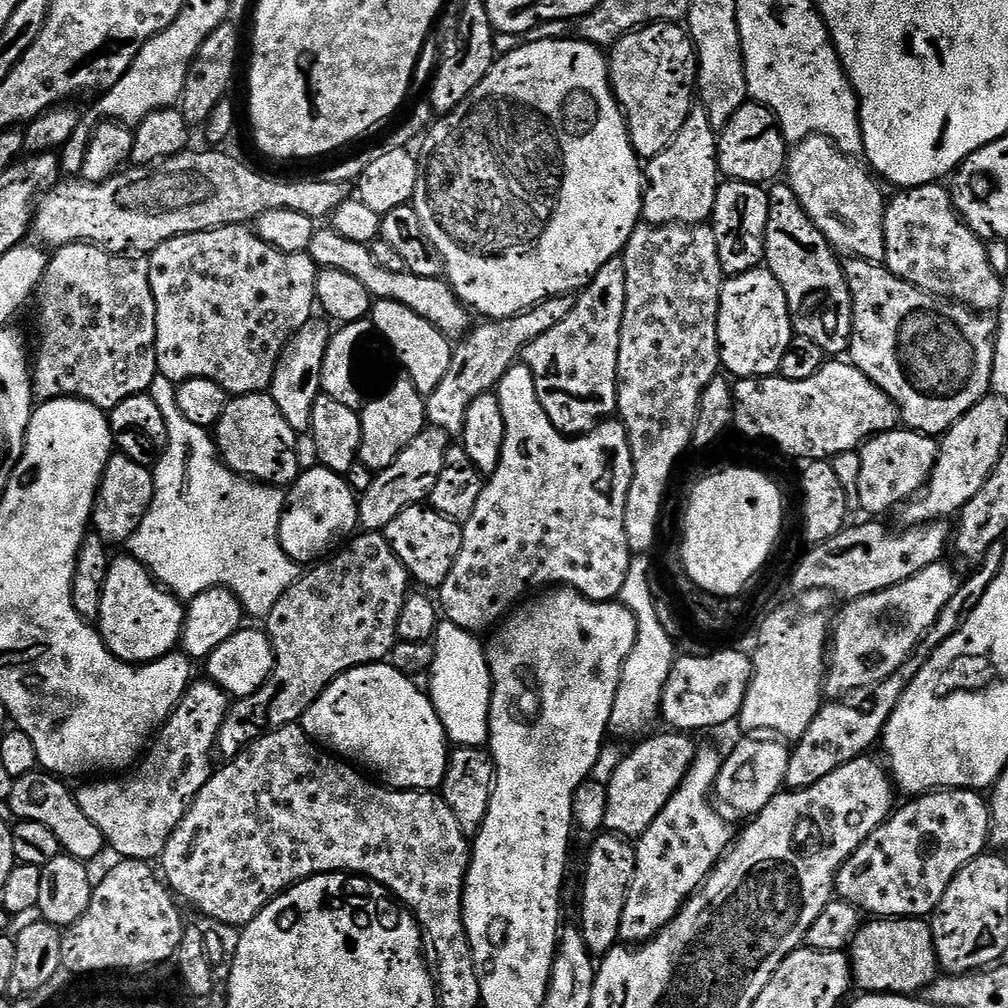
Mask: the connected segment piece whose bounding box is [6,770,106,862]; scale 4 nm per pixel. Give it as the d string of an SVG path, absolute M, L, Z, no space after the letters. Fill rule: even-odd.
M43 770L15 777L6 807L16 815L17 821L29 820L46 826L46 830L50 830L50 834L58 838L61 849L67 855L92 862L100 851L105 851L104 835L102 830L98 830L98 826L94 826L94 822L90 822L90 818L86 818L86 814L82 814L73 789L68 789L64 784L67 783L61 777Z

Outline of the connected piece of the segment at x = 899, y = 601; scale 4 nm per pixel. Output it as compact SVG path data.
M941 562L918 570L914 578L898 582L898 586L845 603L840 621L837 624L835 621L830 632L825 693L832 698L844 698L847 692L871 689L894 675L905 662L913 659L915 652L912 651L923 645L928 629L934 626L938 614L942 614L942 606L954 598L961 583L961 577L956 577L948 562Z

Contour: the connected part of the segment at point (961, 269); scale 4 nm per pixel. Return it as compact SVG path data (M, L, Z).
M937 182L917 188L905 188L895 194L897 196L893 200L891 197L884 209L886 254L883 263L888 271L931 296L940 296L944 300L964 304L973 312L995 313L1006 290L1005 281L998 274L994 274L994 266L990 266L987 243L981 240L978 234L974 234L974 230L970 230L970 226L966 226L966 222L956 213L951 191L943 183Z

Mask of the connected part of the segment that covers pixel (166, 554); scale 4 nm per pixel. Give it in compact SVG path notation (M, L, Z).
M156 375L154 382L147 390L147 395L152 397L153 402L158 406L158 410L162 410L162 418L166 418L168 445L160 456L160 460L154 465L154 494L152 495L152 501L146 510L146 518L142 518L138 530L128 540L127 551L142 567L148 569L148 574L153 580L159 582L177 598L191 598L211 588L228 588L239 598L240 605L244 607L244 611L249 617L260 616L260 618L266 618L270 614L270 610L274 610L274 602L278 602L278 598L282 598L282 594L286 594L286 590L290 590L292 583L302 574L301 565L295 564L284 553L280 545L280 515L284 512L286 503L285 489L271 484L261 484L248 479L247 476L239 476L236 472L232 472L220 458L213 433L202 426L194 426L194 422L188 421L182 414L182 410L178 410L173 381L162 375Z

